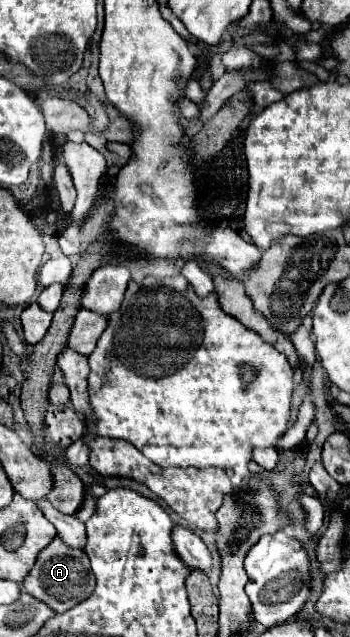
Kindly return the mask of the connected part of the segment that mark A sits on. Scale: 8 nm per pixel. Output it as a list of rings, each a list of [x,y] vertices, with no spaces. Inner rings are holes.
[[[55,538],[45,550],[41,550],[33,570],[23,580],[23,590],[41,602],[47,602],[57,614],[67,612],[69,608],[89,598],[93,588],[95,588],[95,578],[93,578],[87,554],[83,550],[67,548],[59,538]]]

